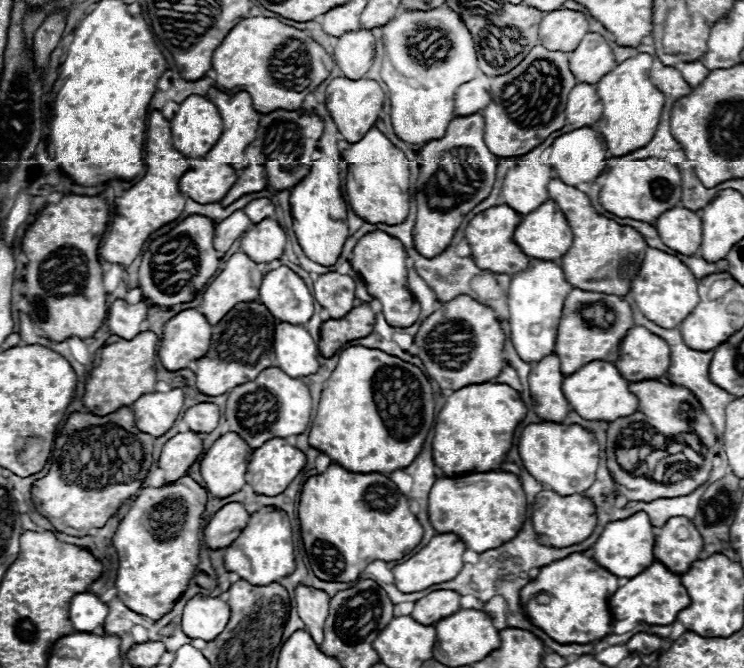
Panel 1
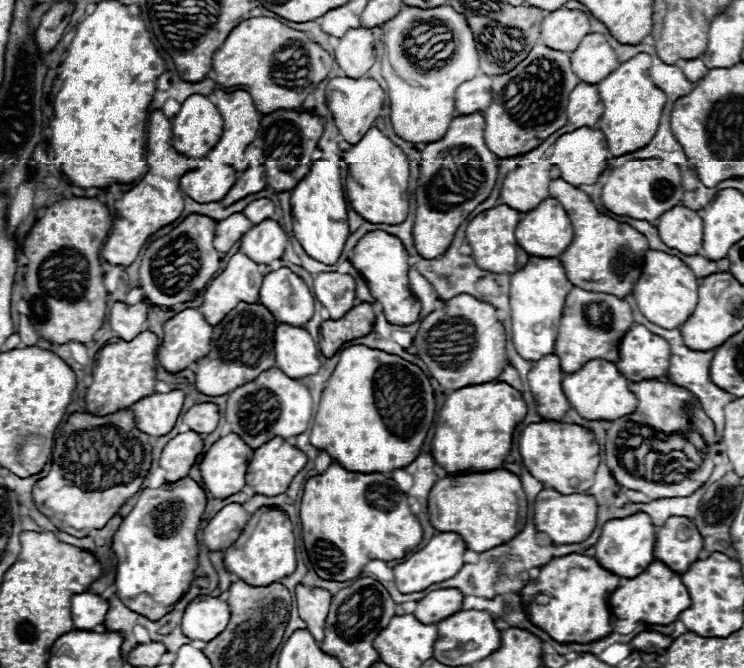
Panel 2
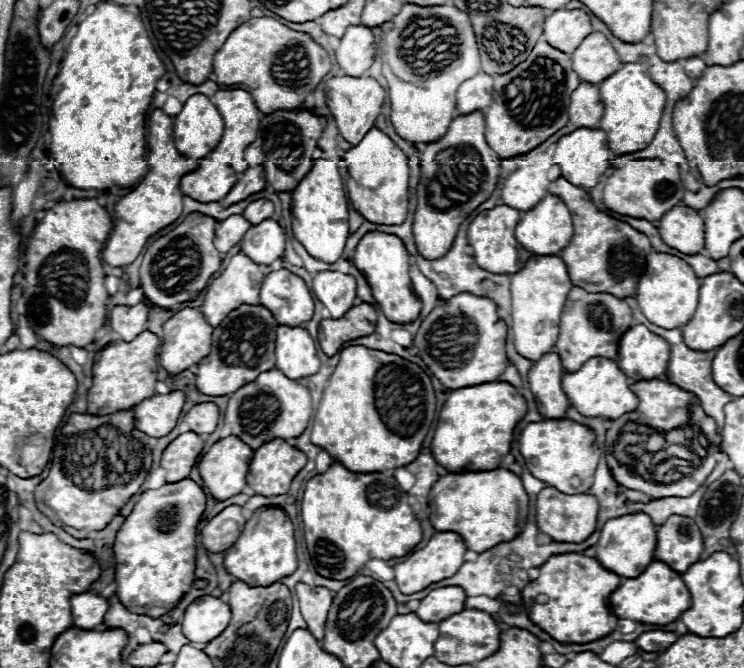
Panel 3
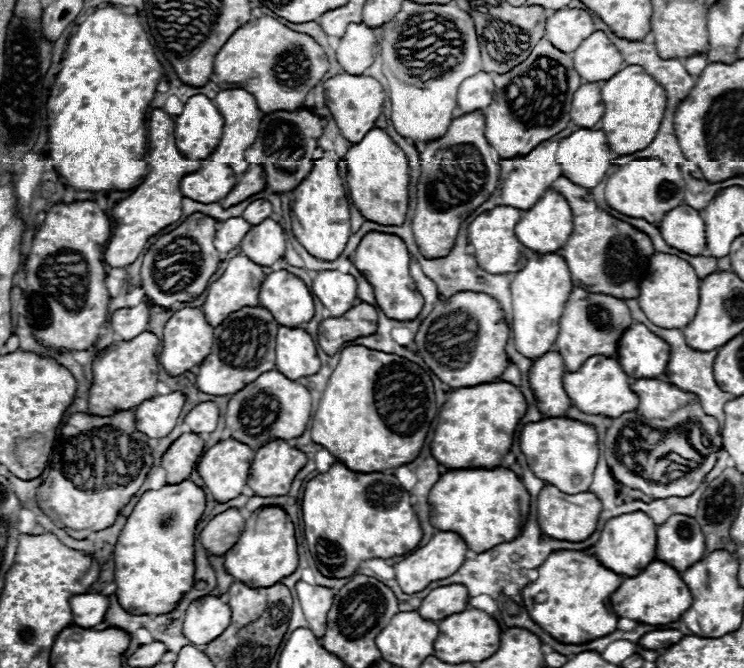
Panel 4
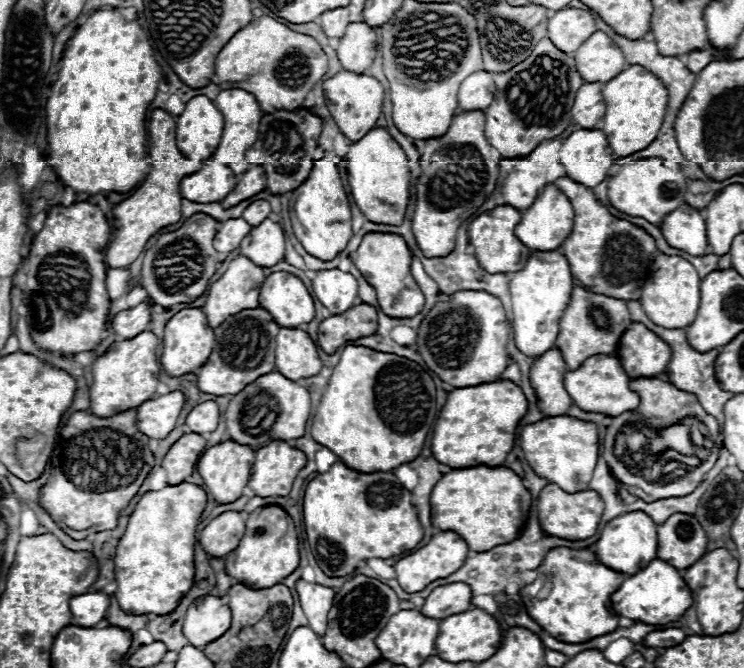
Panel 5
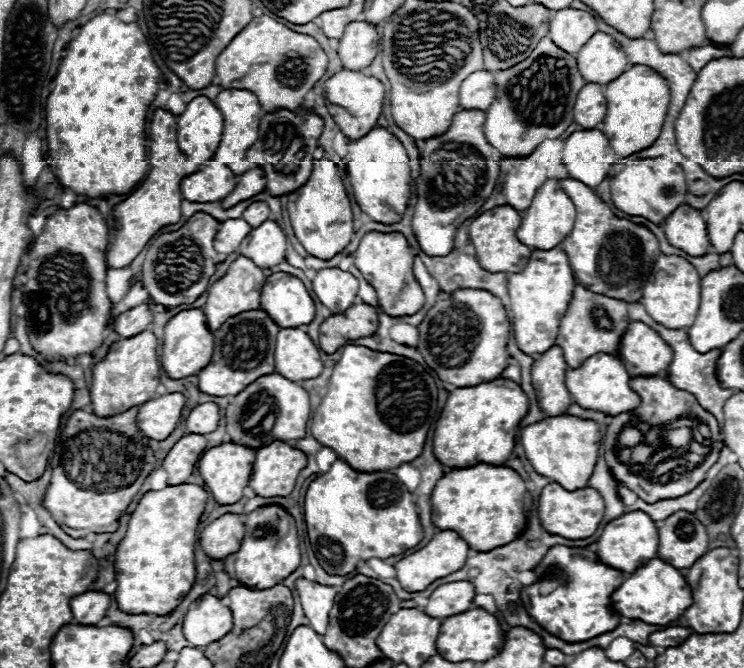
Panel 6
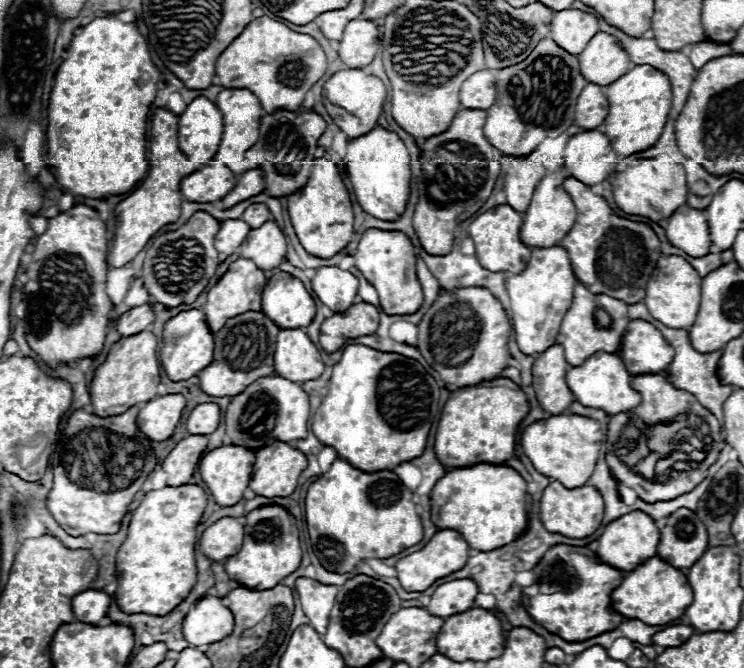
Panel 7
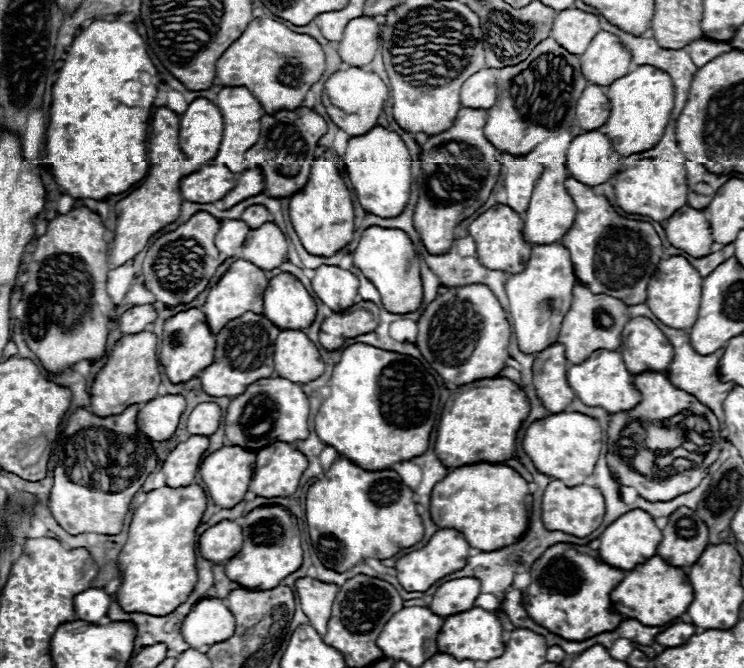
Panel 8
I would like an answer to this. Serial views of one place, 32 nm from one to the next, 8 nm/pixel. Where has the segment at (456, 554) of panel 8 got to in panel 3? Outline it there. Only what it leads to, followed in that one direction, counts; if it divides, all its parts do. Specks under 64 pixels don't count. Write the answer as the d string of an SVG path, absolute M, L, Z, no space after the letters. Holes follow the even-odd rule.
M436 532L432 536L432 540L416 550L412 556L408 556L404 562L394 566L394 574L396 574L396 584L400 588L402 594L414 594L424 590L426 586L430 586L432 582L440 582L442 578L450 578L450 574L456 574L458 568L464 562L464 552L466 552L466 544L464 540L456 534L456 532Z

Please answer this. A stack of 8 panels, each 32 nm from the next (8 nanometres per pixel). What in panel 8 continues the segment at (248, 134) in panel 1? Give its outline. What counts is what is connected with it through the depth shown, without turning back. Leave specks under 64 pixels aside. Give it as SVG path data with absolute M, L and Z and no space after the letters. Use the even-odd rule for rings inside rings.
M226 86L218 92L218 98L214 102L224 118L224 134L222 134L222 144L220 150L214 158L216 164L226 166L230 172L240 174L242 170L248 170L250 166L244 160L244 152L254 146L254 142L258 142L260 136L260 118L262 114L266 114L266 110L262 108L262 104L252 96L252 92L244 86Z

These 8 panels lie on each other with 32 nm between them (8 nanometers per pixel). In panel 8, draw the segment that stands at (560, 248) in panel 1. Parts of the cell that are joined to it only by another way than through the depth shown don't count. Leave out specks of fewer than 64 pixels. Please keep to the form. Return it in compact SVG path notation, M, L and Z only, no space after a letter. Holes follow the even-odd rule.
M556 162L542 172L538 184L534 186L530 206L528 206L526 214L522 216L524 218L524 230L522 232L524 232L524 238L528 242L532 242L532 244L534 242L558 242L566 234L566 230L570 230L570 226L574 224L578 210L576 210L576 204L564 186L564 182L568 178L570 178L570 172L568 172L564 162Z

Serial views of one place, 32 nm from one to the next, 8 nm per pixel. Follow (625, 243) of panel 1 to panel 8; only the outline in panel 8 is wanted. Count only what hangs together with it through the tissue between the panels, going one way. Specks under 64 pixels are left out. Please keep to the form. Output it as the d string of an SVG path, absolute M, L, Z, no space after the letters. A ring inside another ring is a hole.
M568 178L566 190L572 196L578 214L570 230L560 238L570 250L576 278L594 290L594 294L610 294L628 306L646 302L646 288L662 258L662 240L648 222L628 220L616 214L606 196L596 194L590 186Z

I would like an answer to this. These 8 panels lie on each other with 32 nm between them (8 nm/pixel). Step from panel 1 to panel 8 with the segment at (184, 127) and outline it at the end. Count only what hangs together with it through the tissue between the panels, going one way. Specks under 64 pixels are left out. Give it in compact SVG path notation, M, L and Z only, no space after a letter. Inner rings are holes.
M206 98L194 100L180 116L180 146L196 166L214 160L222 140L222 114Z

